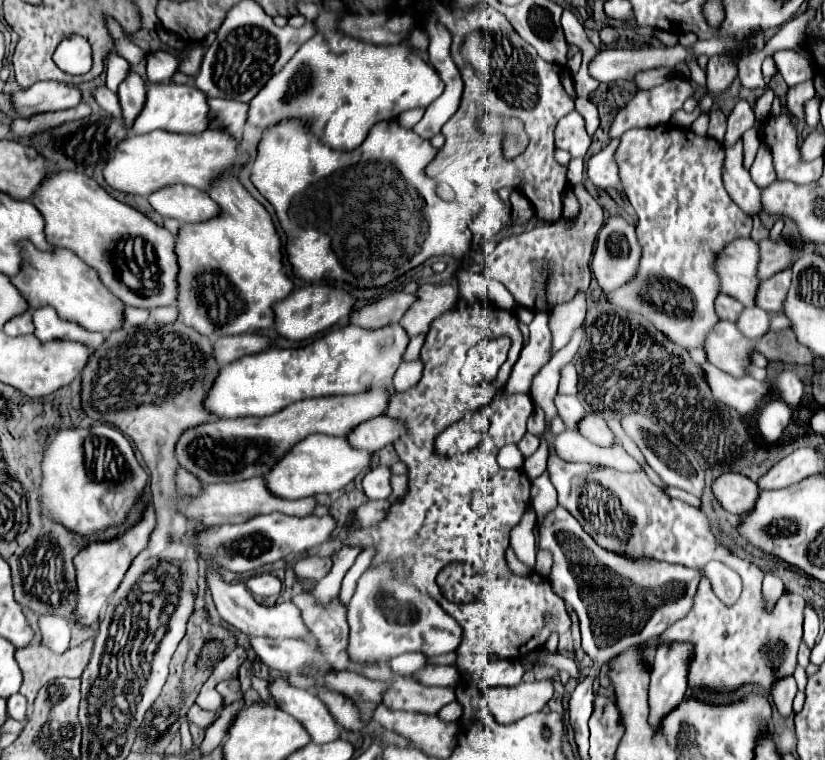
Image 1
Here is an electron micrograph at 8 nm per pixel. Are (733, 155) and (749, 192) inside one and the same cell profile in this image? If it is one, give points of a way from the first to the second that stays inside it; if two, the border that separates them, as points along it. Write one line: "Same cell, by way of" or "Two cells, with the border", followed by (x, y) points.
Same cell, by way of (747, 184)

